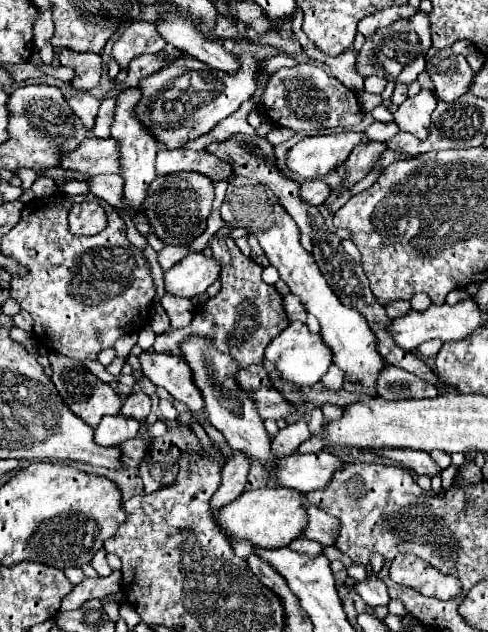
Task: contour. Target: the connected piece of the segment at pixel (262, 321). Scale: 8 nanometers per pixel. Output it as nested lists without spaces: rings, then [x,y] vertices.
[[[213,235],[209,239],[209,247],[213,249],[213,257],[217,257],[223,265],[221,271],[221,291],[213,299],[209,299],[205,305],[201,305],[191,321],[189,327],[167,331],[155,339],[153,349],[159,353],[175,353],[179,355],[179,341],[183,337],[189,337],[191,333],[209,335],[215,341],[215,347],[223,353],[231,353],[241,367],[247,367],[251,363],[261,363],[265,347],[289,325],[289,319],[283,309],[283,297],[277,293],[273,285],[267,285],[261,279],[261,265],[257,265],[253,259],[245,257],[239,247],[235,245],[233,237],[217,237]]]

